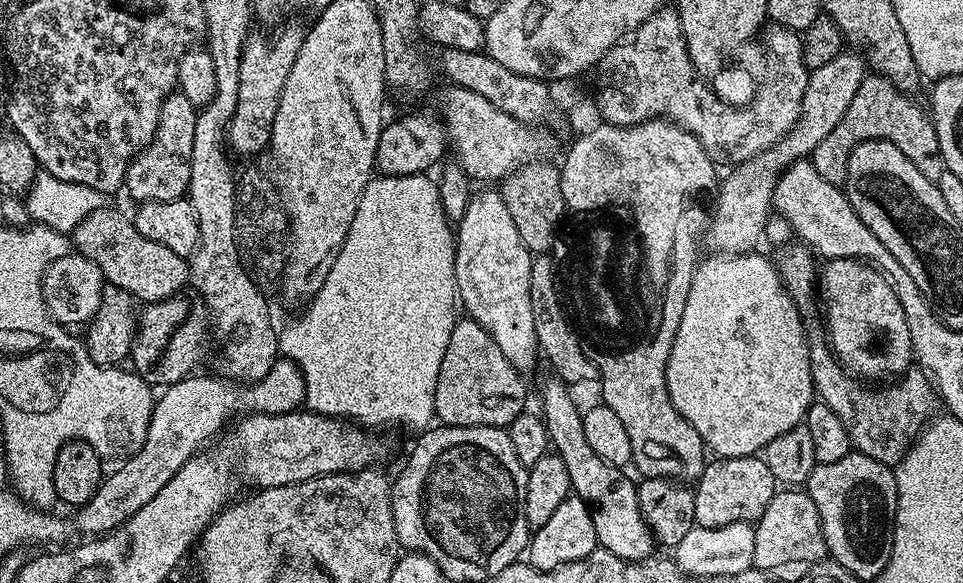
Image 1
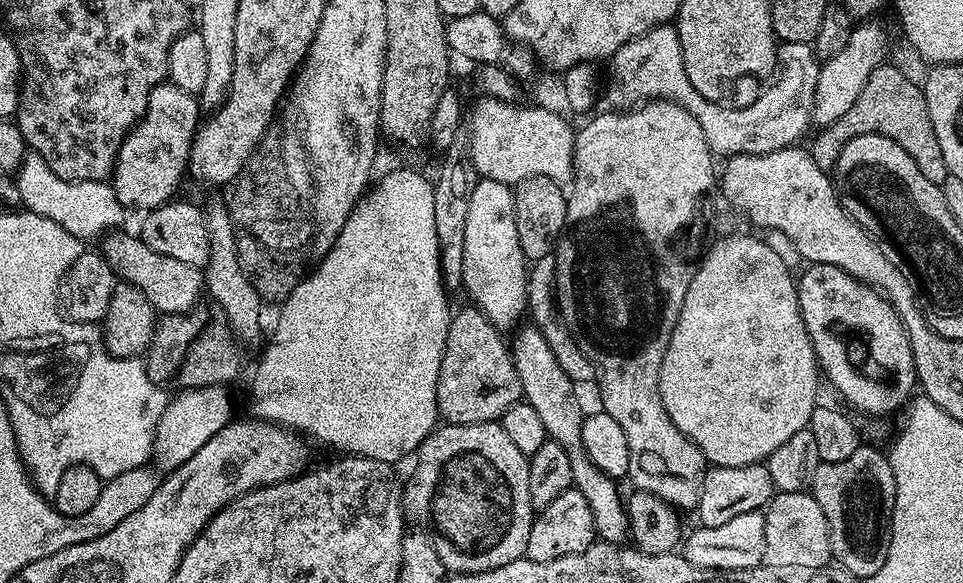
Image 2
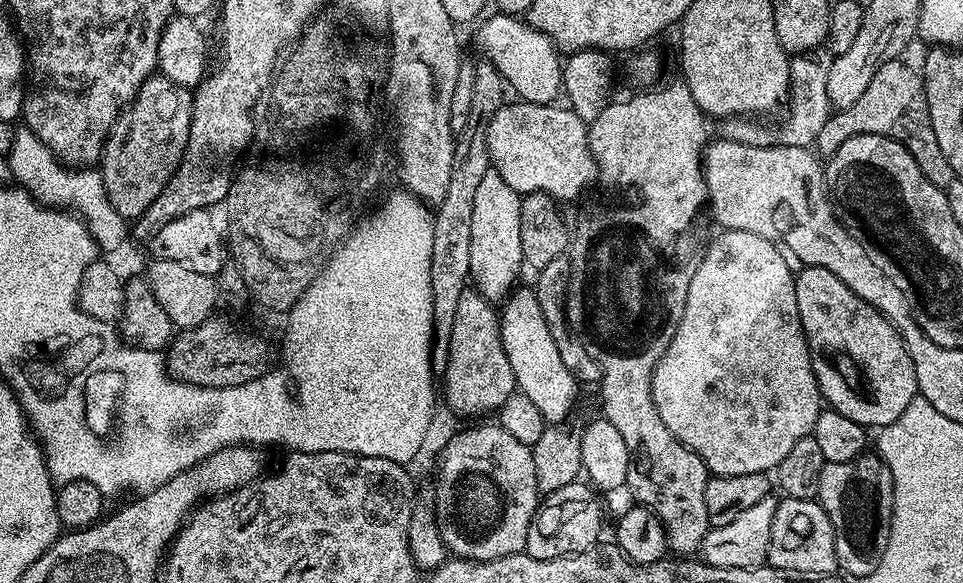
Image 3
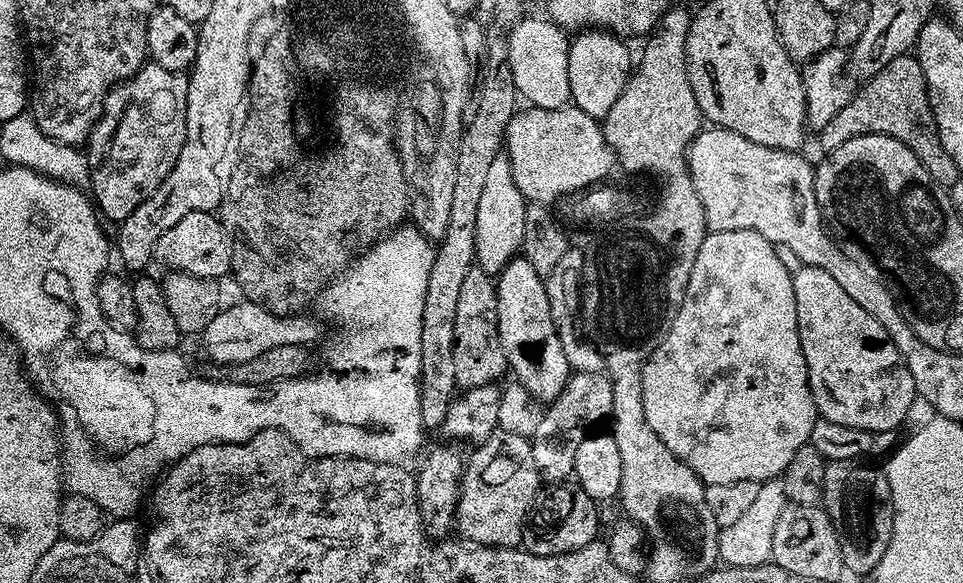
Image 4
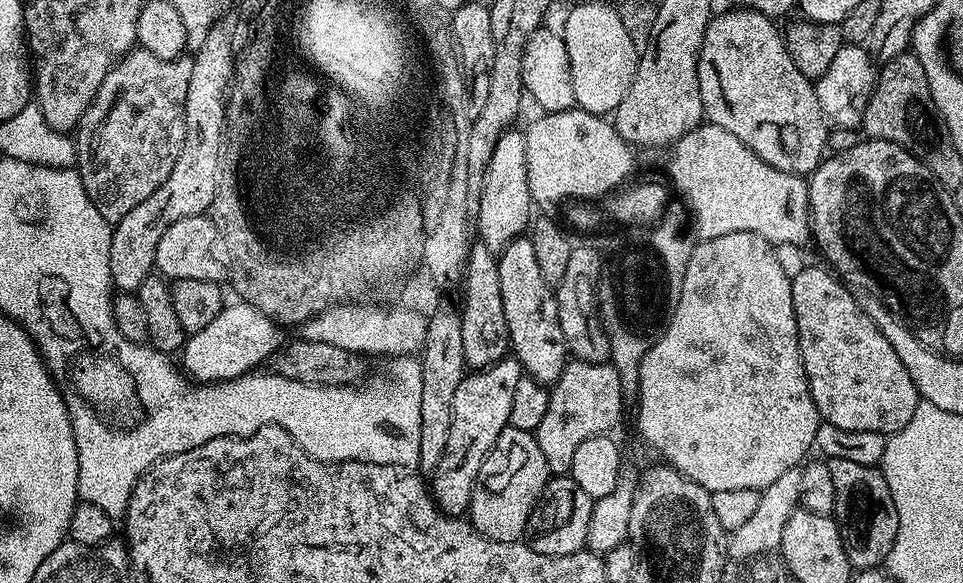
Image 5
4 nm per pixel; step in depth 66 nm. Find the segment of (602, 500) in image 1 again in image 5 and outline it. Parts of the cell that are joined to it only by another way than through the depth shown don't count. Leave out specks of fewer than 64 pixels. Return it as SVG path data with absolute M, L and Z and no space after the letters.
M527 235L512 240L498 254L498 282L502 282L502 310L506 314L508 342L511 355L520 362L521 369L545 386L556 383L562 374L569 350L562 338L558 322L558 302L553 285L542 278L534 246Z

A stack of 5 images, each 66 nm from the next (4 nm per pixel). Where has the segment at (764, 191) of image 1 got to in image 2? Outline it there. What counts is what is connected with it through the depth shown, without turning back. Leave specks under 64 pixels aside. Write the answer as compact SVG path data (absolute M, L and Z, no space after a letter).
M860 22L853 27L850 38L838 54L827 57L820 65L818 86L814 90L814 106L812 107L812 124L823 126L830 122L838 122L854 101L858 94L862 94L862 86L866 86L866 78L874 74L879 64L885 63L888 52L888 32L876 22Z

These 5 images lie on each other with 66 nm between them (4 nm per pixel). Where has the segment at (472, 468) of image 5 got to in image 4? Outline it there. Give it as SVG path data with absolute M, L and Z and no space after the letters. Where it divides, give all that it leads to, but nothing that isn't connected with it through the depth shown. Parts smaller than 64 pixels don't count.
M496 384L461 391L446 410L446 418L442 425L442 432L456 440L450 441L449 444L440 444L428 457L425 455L424 465L421 466L420 472L415 473L418 508L422 514L424 531L429 537L447 537L453 527L466 457L469 455L470 446L482 444L486 437L497 431L500 391Z

